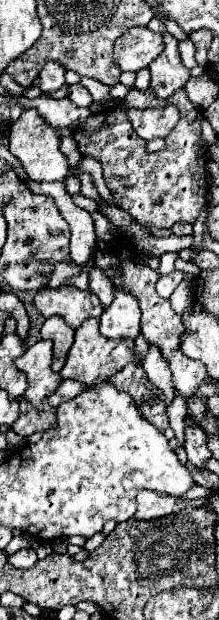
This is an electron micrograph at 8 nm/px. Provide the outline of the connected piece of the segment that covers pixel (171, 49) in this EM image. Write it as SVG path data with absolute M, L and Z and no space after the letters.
M163 33L163 35L165 35L165 41L167 41L167 47L149 65L149 71L151 71L151 89L153 89L153 93L155 93L157 99L171 97L175 91L183 89L185 83L191 77L191 71L181 63L179 49L177 49L179 41L173 35L169 35L169 33Z

